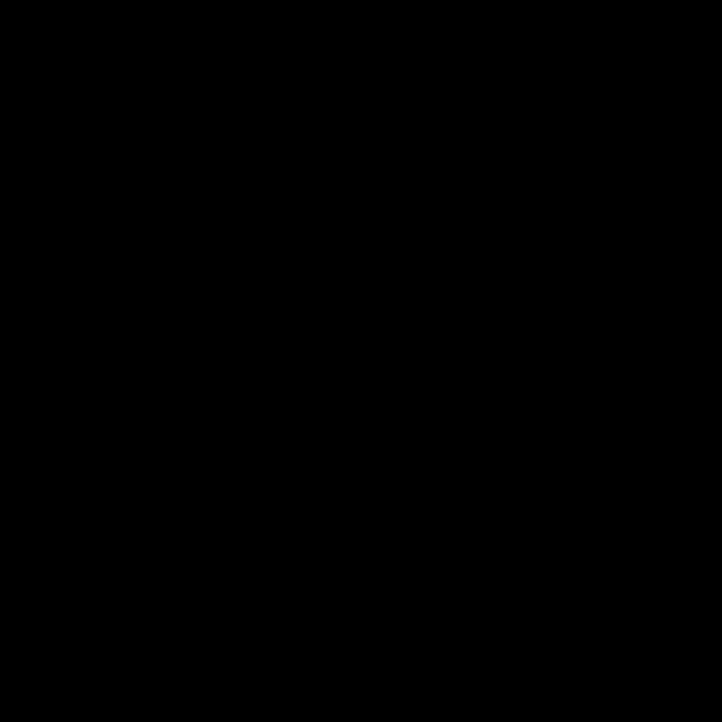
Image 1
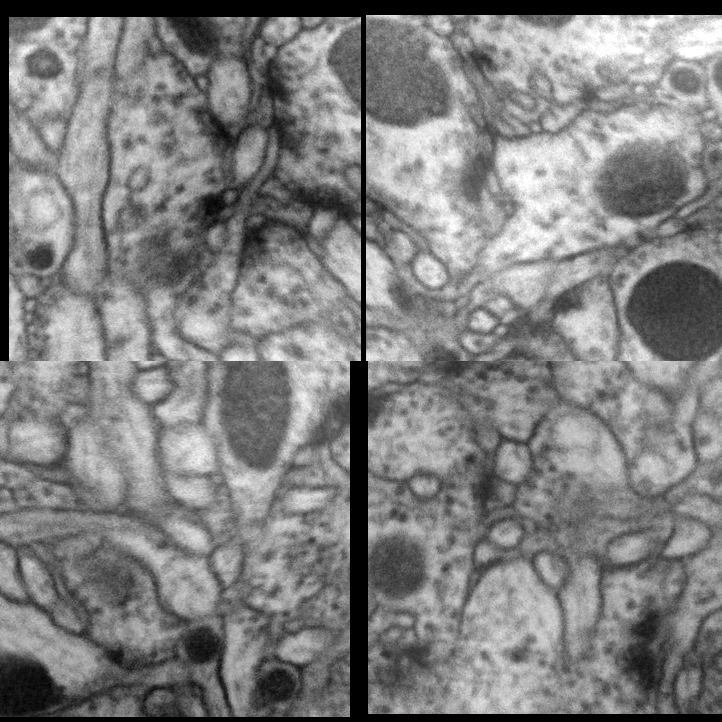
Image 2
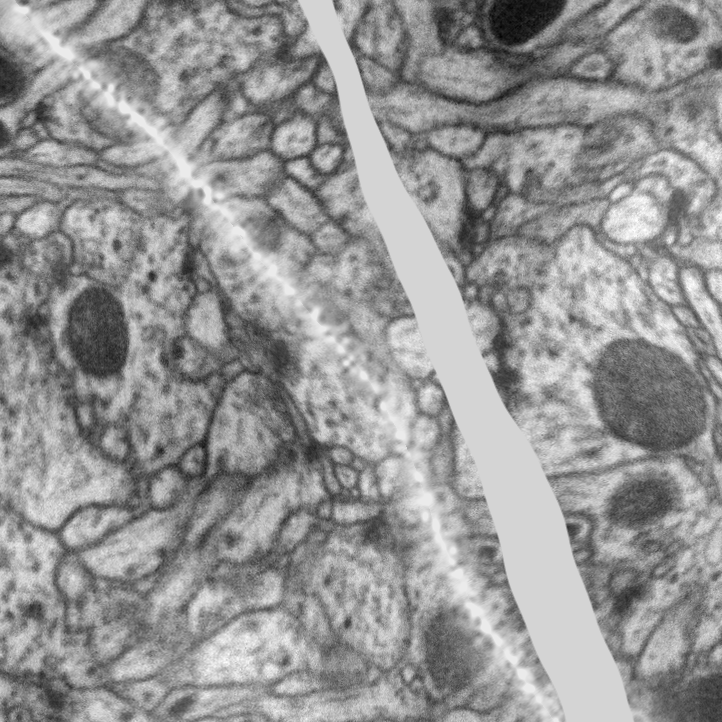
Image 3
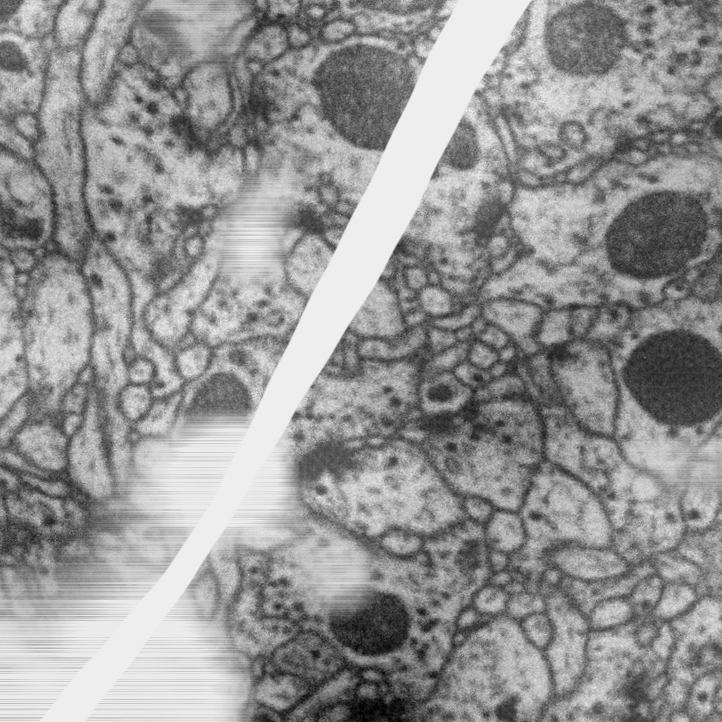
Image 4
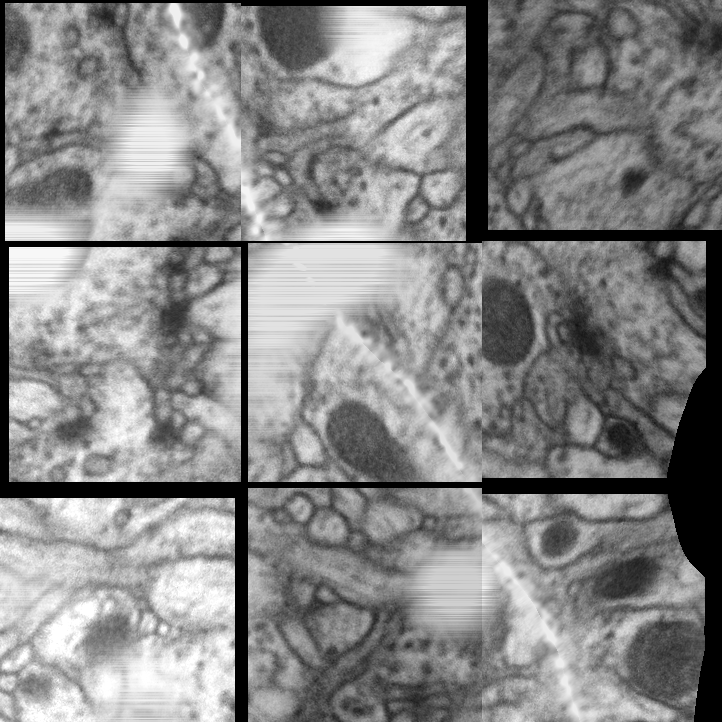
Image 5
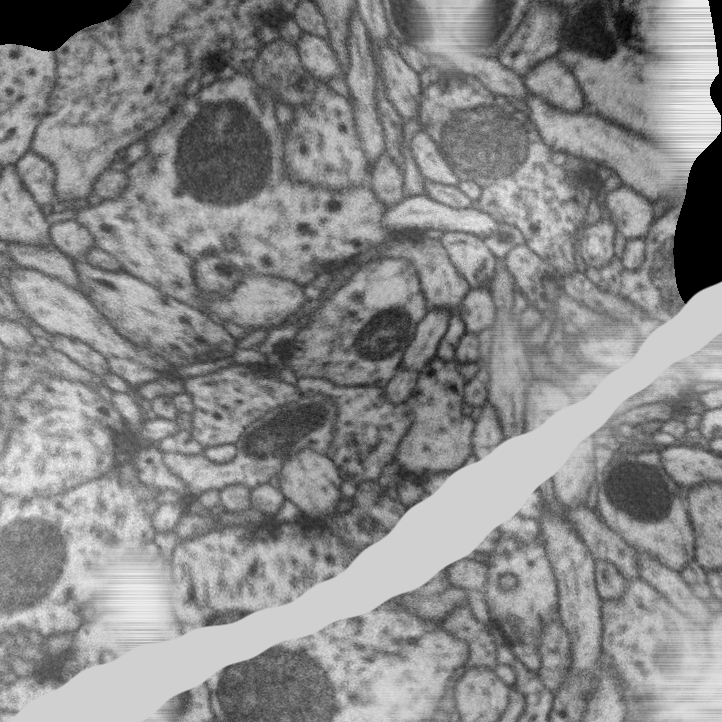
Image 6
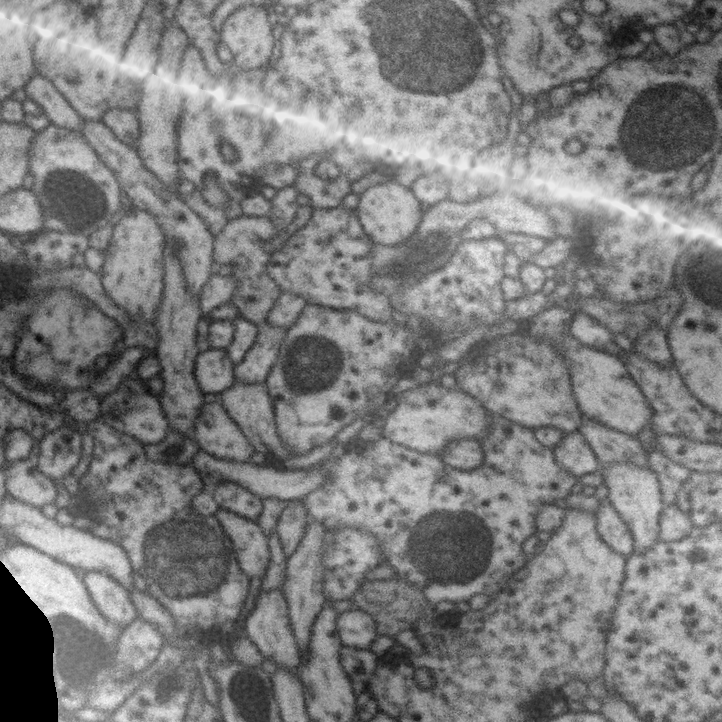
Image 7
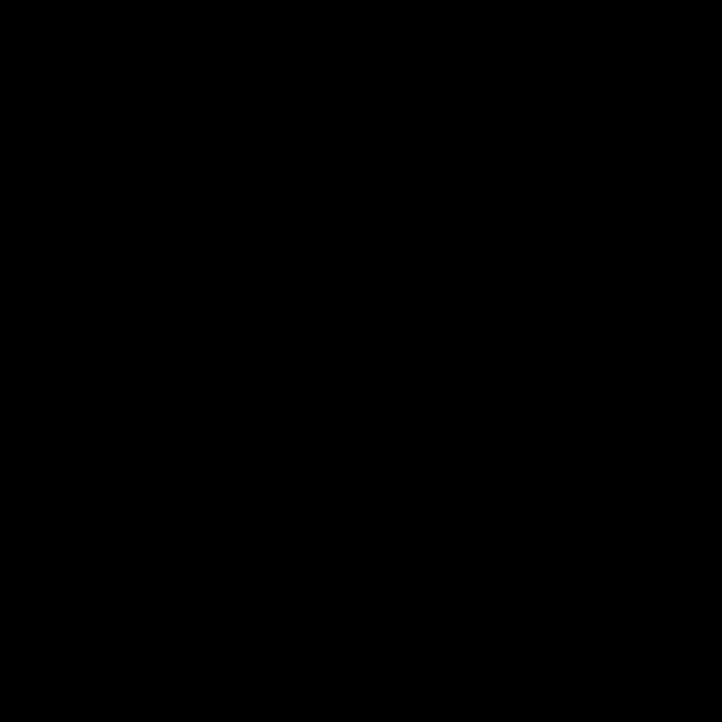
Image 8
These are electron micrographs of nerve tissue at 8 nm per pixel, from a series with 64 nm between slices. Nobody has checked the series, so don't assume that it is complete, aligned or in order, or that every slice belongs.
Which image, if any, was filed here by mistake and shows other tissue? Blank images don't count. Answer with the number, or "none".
none

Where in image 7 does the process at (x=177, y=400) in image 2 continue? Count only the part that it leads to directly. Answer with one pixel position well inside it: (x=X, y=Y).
(x=255, y=368)

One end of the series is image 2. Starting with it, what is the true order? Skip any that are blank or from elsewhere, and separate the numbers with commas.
2, 4, 5, 7, 6, 3

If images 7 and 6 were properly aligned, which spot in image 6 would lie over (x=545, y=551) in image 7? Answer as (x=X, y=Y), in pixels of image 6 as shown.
(x=113, y=149)

